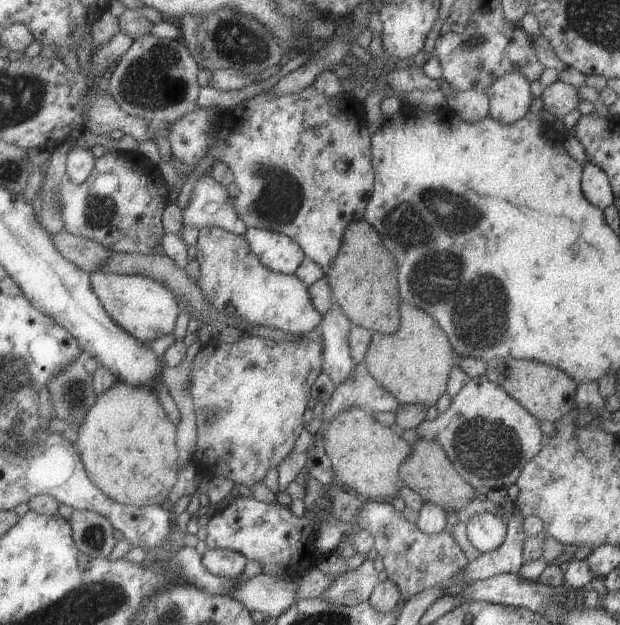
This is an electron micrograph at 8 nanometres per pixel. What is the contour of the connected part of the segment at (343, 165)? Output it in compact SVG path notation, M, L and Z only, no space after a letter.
M314 85L307 87L299 93L291 95L282 95L281 97L273 97L271 90L261 92L260 94L243 100L240 104L227 108L221 115L215 115L209 111L209 108L197 107L193 113L187 113L185 117L171 124L171 133L169 133L169 142L172 146L174 157L183 161L185 165L197 165L205 155L211 155L214 159L225 162L235 173L234 183L238 186L240 192L234 197L233 203L241 216L241 219L247 223L248 227L269 229L269 231L277 231L292 237L303 247L305 253L323 268L325 276L333 271L333 263L337 259L337 255L341 251L345 232L352 221L359 221L365 218L366 209L368 208L371 197L376 188L376 171L373 167L373 143L372 134L369 132L369 123L363 101L352 98L350 95L342 97L331 97L323 91L317 89Z

